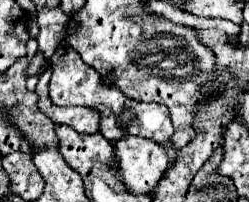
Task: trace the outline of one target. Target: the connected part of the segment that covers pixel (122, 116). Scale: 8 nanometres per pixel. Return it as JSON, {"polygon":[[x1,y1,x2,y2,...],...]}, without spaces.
{"polygon":[[59,44,55,54,51,56,53,76,51,76,51,100,57,106,84,106,97,108,101,112,101,126,99,132,109,140,117,142,125,136,143,136,149,140,155,140,159,144,169,142,173,136,173,124,169,118,169,110,163,104,155,102,139,102,125,96,119,88,107,88,101,86,99,74,83,64,81,56,67,44]]}

